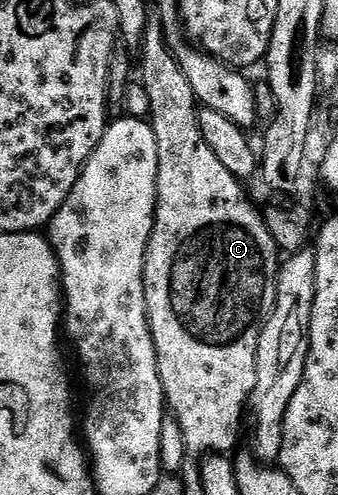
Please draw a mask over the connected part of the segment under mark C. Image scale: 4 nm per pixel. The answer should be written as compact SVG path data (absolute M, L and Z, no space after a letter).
M147 23L140 51L142 51L140 83L144 86L144 90L148 90L148 102L150 103L148 123L156 134L156 150L158 151L158 201L144 262L144 290L146 291L146 317L152 330L152 342L156 346L162 393L166 395L167 409L180 422L180 430L184 430L186 450L191 457L205 458L211 454L230 454L238 444L238 427L242 424L242 411L244 413L247 411L250 396L254 393L256 386L256 350L260 342L260 334L266 325L266 319L272 314L276 302L280 249L269 232L263 213L261 211L258 213L254 209L253 202L246 197L246 192L242 189L245 188L243 181L237 180L221 164L220 158L216 158L212 146L208 146L208 142L204 142L204 134L198 121L200 111L198 99L192 86L188 83L188 78L184 78L184 74L180 70L178 59L174 56L170 43L166 40L161 23Z

